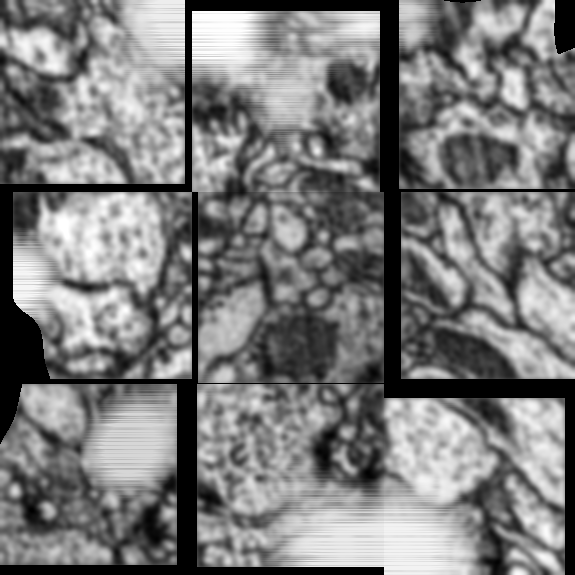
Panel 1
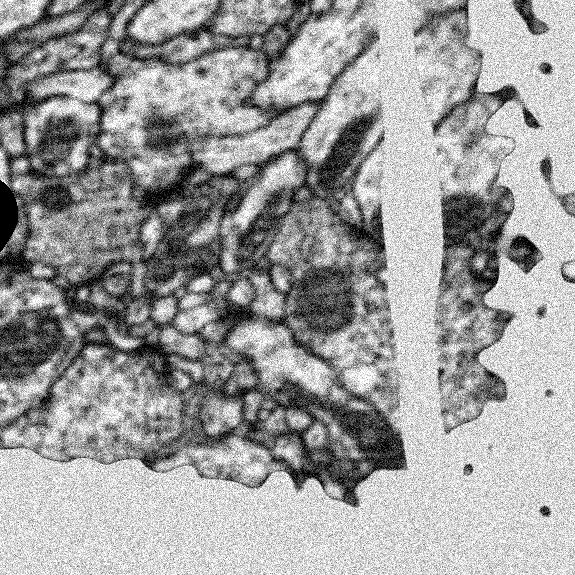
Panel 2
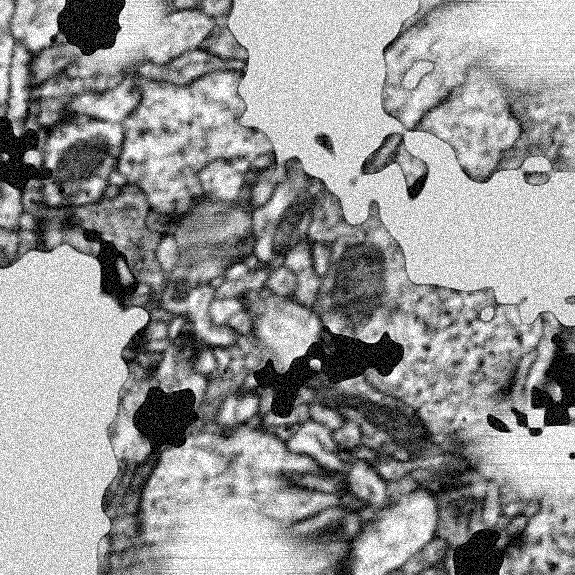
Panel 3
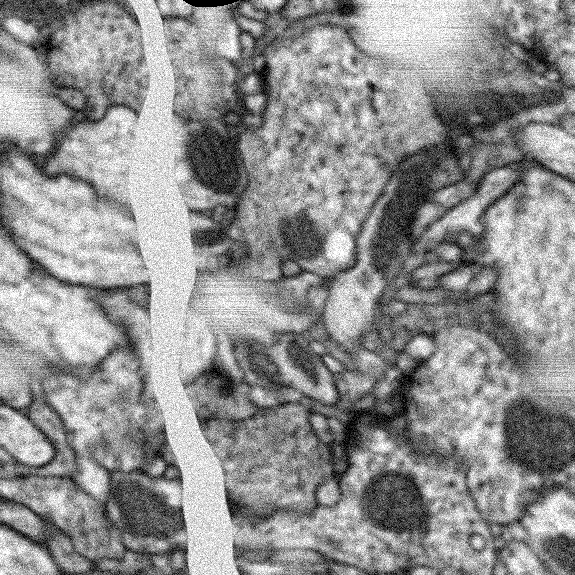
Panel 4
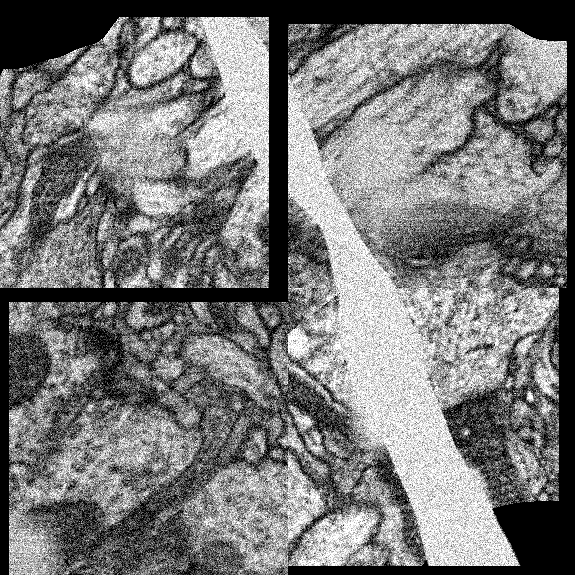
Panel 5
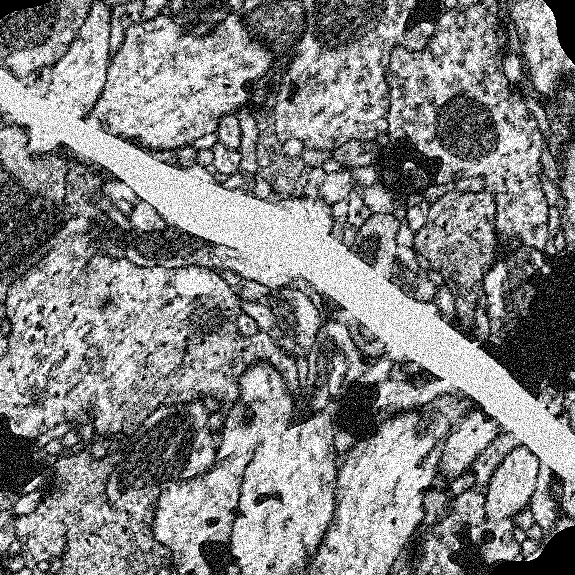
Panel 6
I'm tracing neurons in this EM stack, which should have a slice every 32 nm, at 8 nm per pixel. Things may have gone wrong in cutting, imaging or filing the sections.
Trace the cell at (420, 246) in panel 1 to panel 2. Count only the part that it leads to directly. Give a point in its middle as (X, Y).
(247, 233)

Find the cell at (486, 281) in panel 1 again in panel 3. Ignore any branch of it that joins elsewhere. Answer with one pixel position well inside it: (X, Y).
(230, 181)

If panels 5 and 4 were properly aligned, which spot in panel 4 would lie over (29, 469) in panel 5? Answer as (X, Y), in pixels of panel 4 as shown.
(472, 469)

